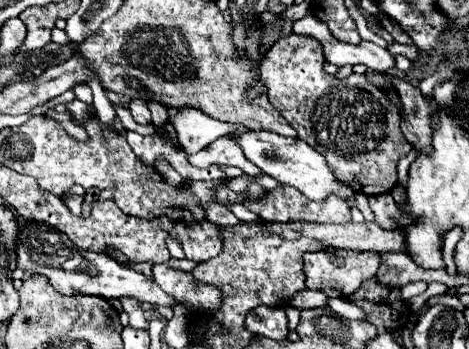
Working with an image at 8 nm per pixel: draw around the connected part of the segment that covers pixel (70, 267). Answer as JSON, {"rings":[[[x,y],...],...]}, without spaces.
{"rings":[[[28,223],[22,225],[18,267],[22,271],[32,271],[48,277],[52,287],[66,297],[76,297],[76,295],[96,295],[104,299],[134,297],[138,301],[146,301],[152,305],[168,305],[168,307],[176,305],[176,301],[154,283],[154,279],[136,273],[134,269],[122,267],[108,255],[76,249],[76,245],[72,245],[72,241],[64,237],[64,233],[56,233],[56,229],[52,229],[50,225],[28,225]]]}

